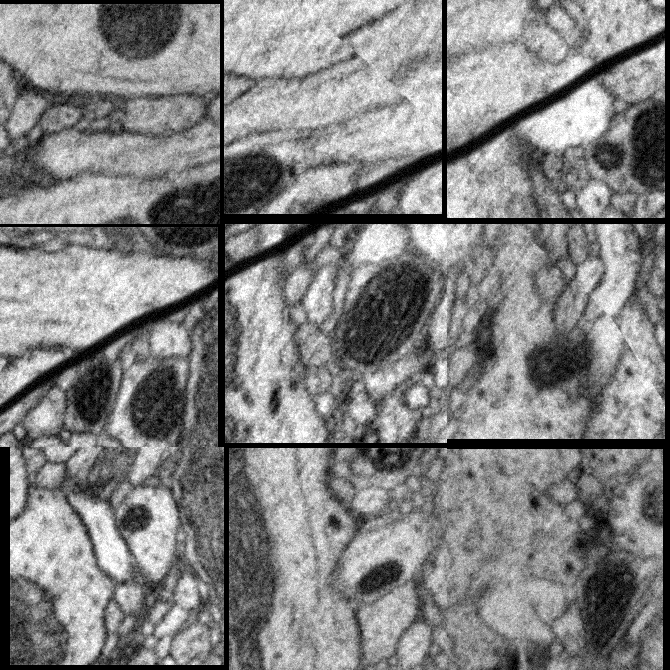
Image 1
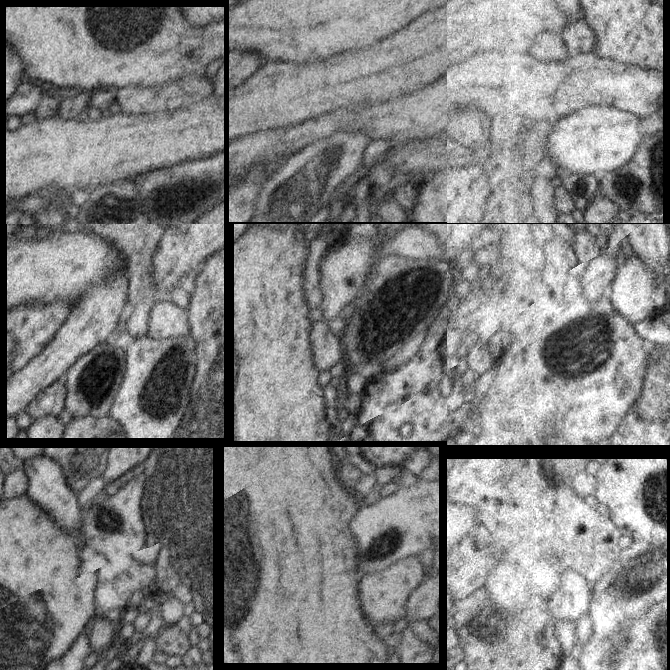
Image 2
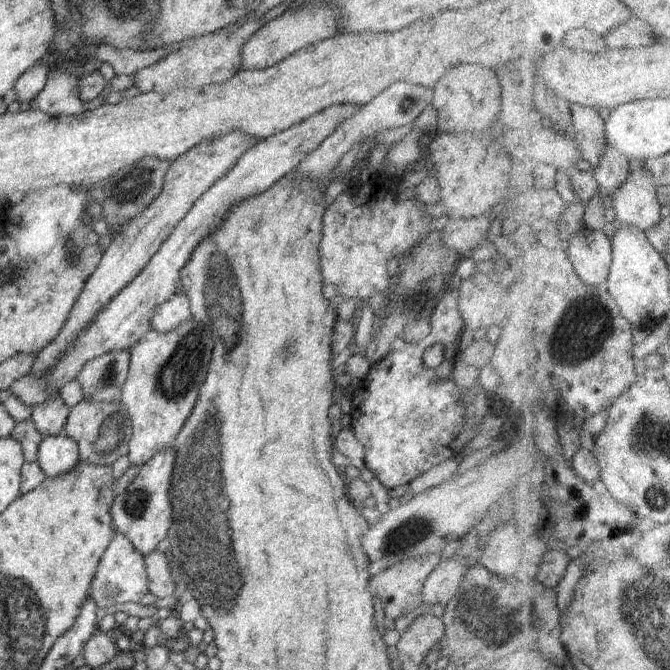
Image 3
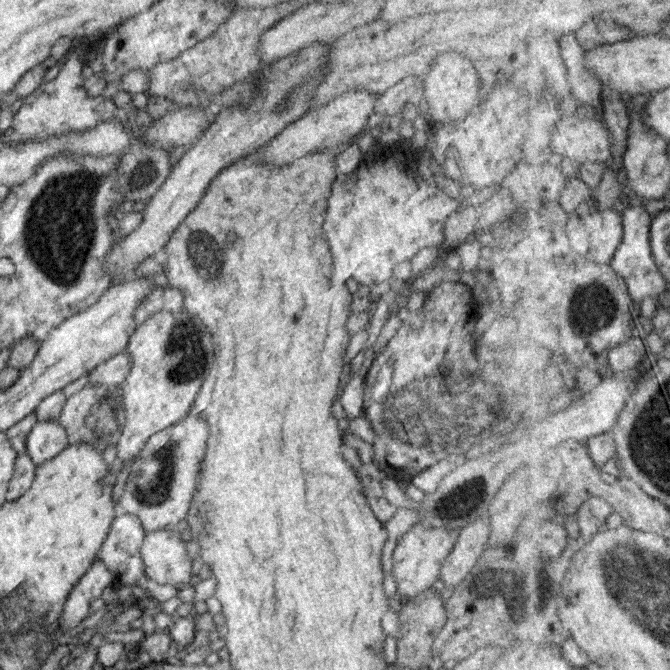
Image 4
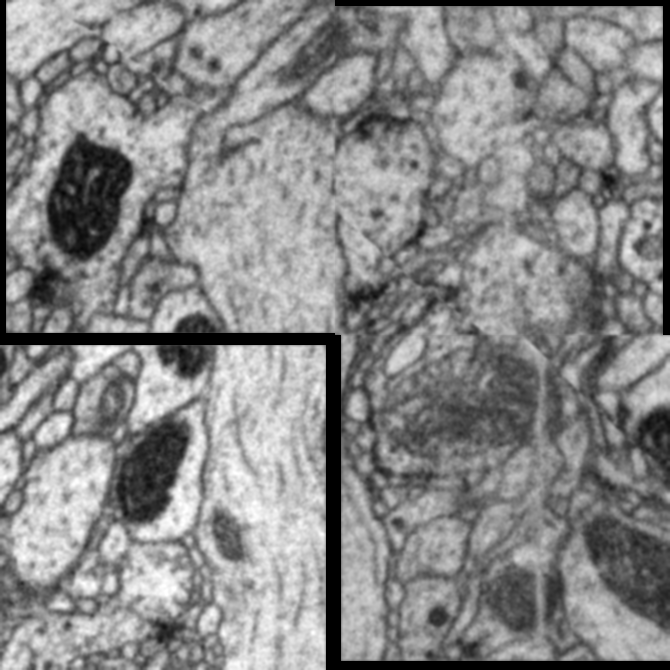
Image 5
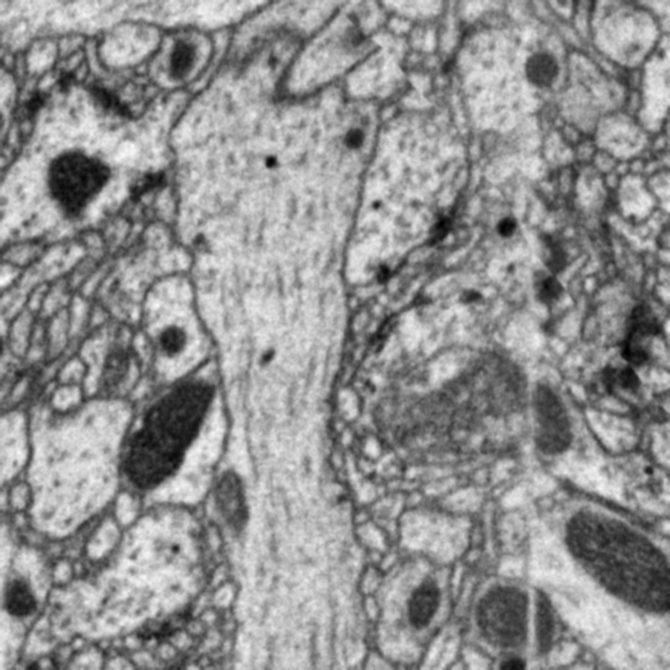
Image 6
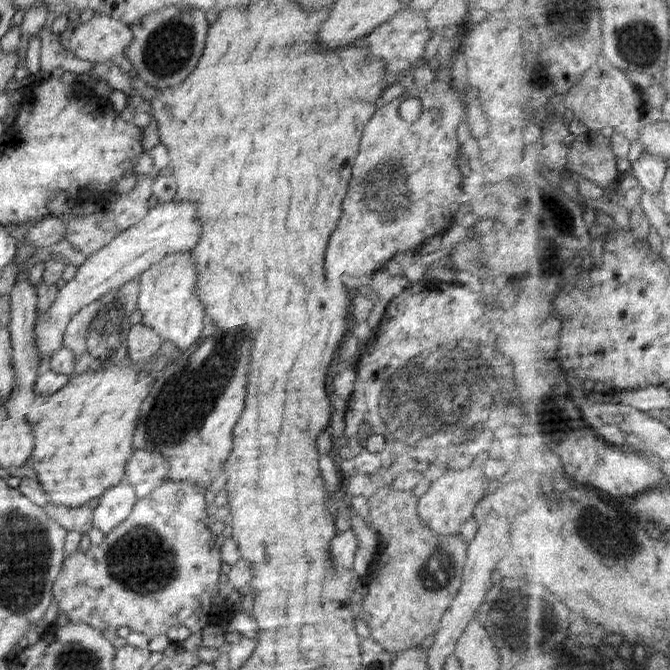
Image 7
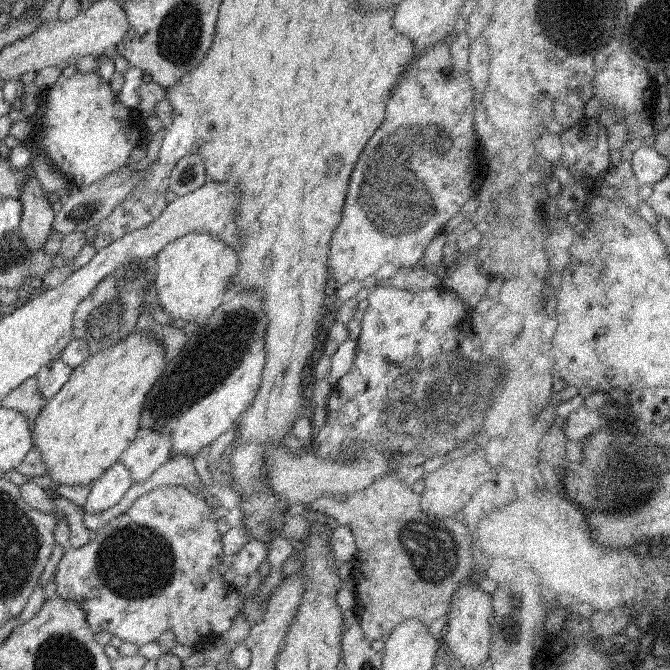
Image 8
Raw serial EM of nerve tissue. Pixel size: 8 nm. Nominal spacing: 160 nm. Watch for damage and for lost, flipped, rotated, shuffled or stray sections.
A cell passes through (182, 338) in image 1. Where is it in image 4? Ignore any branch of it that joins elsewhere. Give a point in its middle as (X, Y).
(166, 300)

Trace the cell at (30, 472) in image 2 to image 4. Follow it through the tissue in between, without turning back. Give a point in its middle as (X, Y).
(46, 440)

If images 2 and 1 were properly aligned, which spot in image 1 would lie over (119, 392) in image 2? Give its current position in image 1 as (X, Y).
(117, 394)

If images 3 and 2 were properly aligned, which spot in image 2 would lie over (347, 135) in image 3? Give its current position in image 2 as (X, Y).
(342, 139)

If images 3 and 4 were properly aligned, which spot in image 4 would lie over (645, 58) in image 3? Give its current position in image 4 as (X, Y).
(652, 50)

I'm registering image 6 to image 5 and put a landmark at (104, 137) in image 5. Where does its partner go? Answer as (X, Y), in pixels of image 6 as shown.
(94, 138)

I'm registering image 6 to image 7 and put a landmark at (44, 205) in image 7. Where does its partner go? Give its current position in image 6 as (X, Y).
(57, 206)

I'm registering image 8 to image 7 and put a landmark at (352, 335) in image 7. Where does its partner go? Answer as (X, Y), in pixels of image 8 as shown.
(344, 339)

